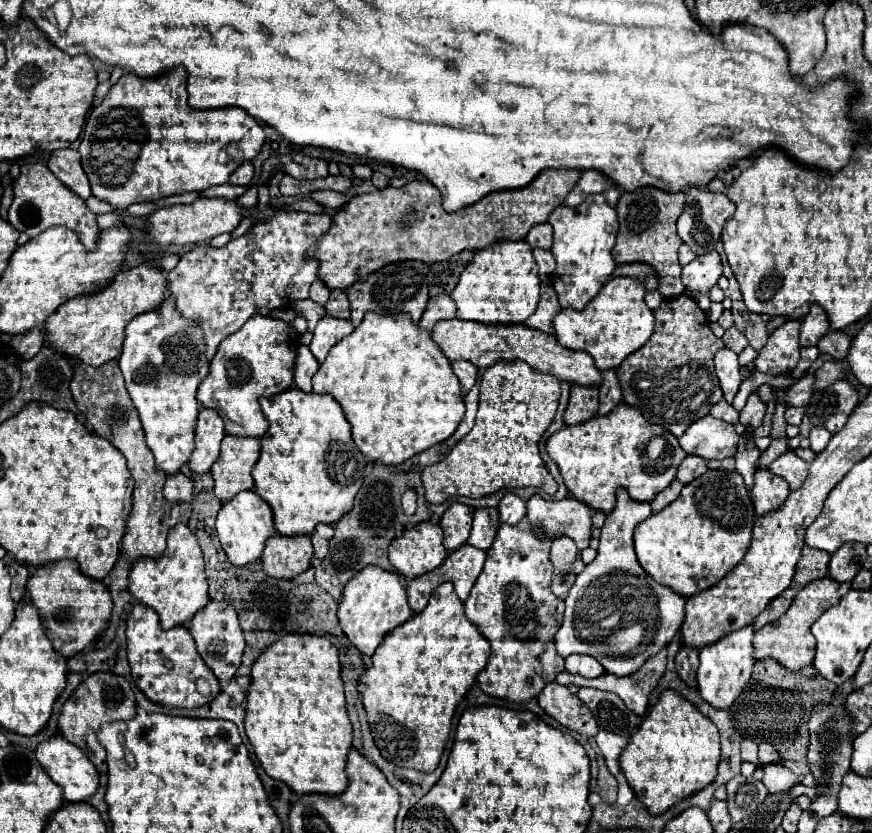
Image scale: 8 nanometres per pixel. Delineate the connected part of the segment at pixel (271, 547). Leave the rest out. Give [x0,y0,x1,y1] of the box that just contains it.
[261,535,313,579]

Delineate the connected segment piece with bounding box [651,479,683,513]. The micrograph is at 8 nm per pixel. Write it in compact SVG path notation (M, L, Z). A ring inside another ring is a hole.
M675 479L669 487L665 487L653 501L651 501L651 507L653 507L653 511L657 513L657 511L661 511L665 505L669 505L671 501L675 501L677 497L679 497L679 493L681 493L681 489L683 489L683 485Z

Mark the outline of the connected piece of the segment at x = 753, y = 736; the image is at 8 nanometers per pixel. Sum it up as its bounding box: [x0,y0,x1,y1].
[727,659,837,761]

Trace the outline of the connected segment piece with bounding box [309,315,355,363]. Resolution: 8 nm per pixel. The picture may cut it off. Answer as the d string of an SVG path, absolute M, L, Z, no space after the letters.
M325 315L323 319L319 319L315 331L313 331L313 339L311 339L311 345L309 349L313 351L315 359L319 363L325 361L329 349L341 341L343 337L347 337L351 331L353 331L353 323L349 319L337 319L337 317L331 317L331 315Z

